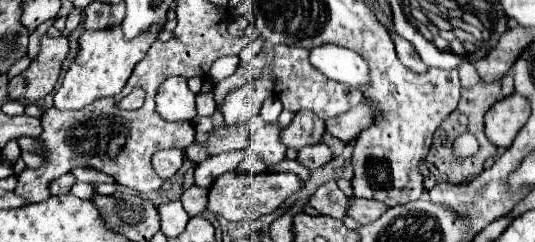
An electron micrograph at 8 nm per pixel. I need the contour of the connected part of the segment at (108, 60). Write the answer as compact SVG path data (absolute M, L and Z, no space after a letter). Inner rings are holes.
M121 28L101 30L101 32L83 32L79 38L79 54L73 60L71 68L65 74L65 80L61 88L55 94L55 106L57 110L77 110L93 104L99 98L109 98L121 92L121 88L127 84L133 68L137 62L147 54L147 50L153 44L153 32L141 34L135 40L125 40Z

